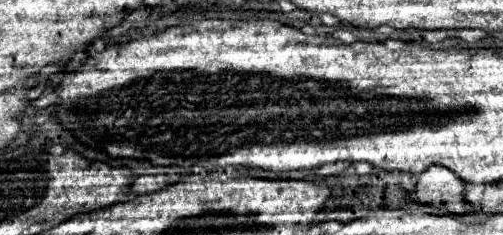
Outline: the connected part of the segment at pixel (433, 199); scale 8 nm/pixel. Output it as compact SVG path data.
M432 165L424 173L416 177L416 187L412 195L406 195L406 201L416 201L424 205L458 205L458 211L452 213L468 213L466 211L466 193L464 193L464 181L450 173L450 169L442 169L440 165Z

